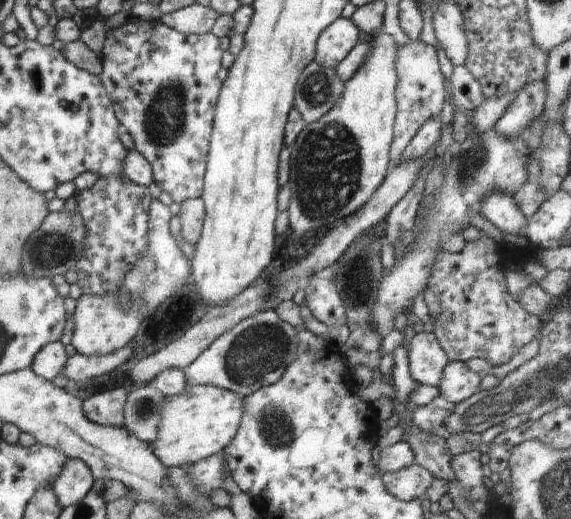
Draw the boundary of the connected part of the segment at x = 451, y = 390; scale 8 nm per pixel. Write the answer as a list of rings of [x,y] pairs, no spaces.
[[[449,361],[443,369],[437,388],[443,398],[455,405],[472,397],[479,391],[481,379],[464,361]]]

